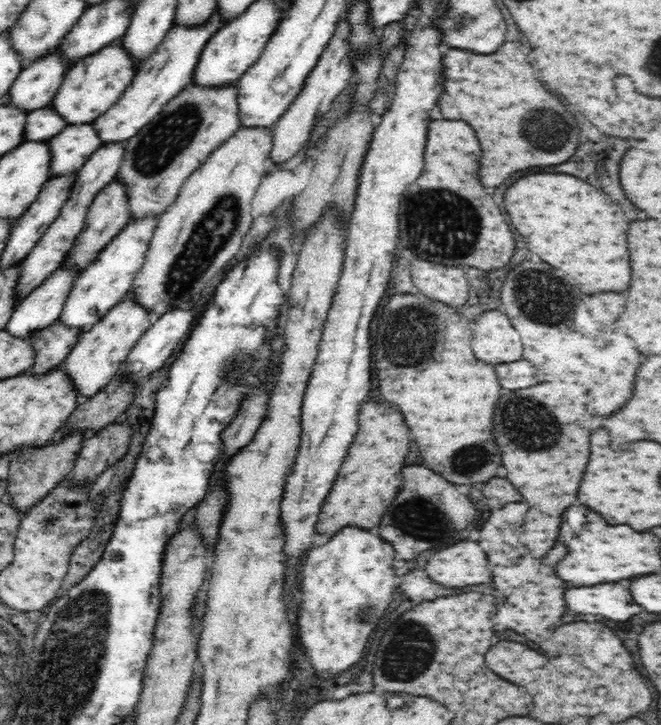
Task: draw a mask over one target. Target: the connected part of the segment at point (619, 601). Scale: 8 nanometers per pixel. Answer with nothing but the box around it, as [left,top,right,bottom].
[568,582,642,620]

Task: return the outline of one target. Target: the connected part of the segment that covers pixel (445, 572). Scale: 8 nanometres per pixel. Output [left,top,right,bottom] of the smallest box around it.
[425,542,490,588]

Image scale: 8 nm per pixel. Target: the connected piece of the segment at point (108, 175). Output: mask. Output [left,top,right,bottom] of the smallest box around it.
[19,141,126,301]

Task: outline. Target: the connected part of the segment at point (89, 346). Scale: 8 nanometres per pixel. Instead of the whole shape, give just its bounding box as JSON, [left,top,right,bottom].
[62,292,154,400]

